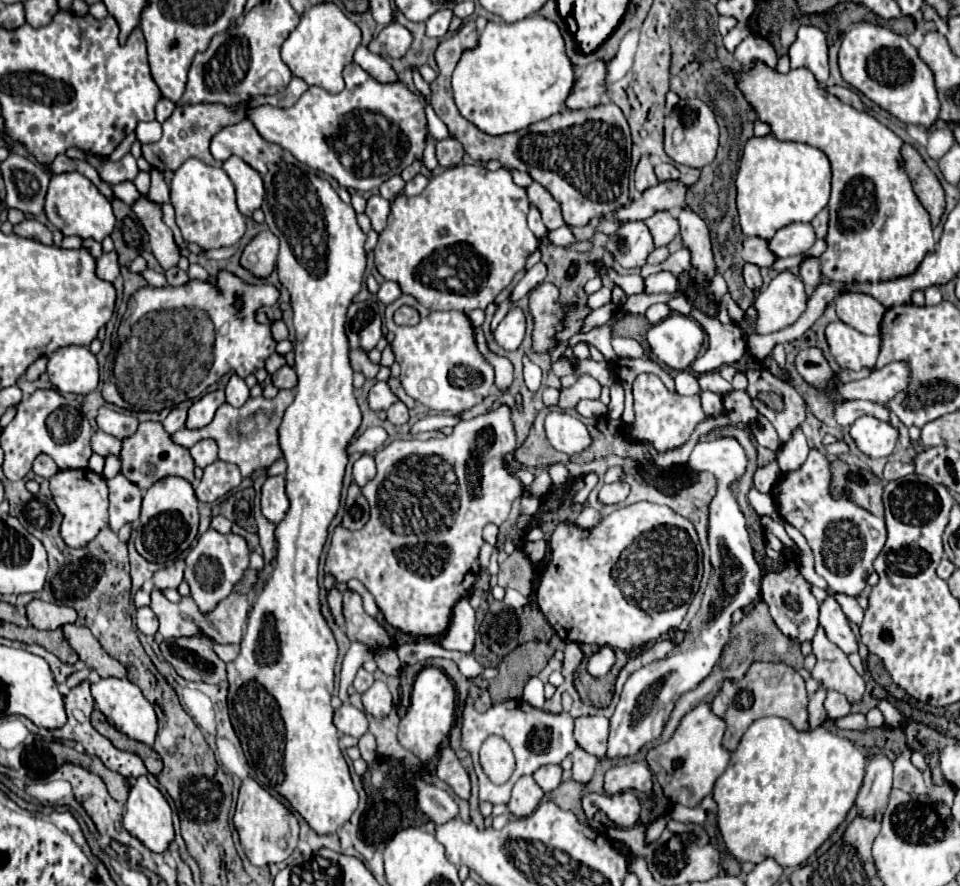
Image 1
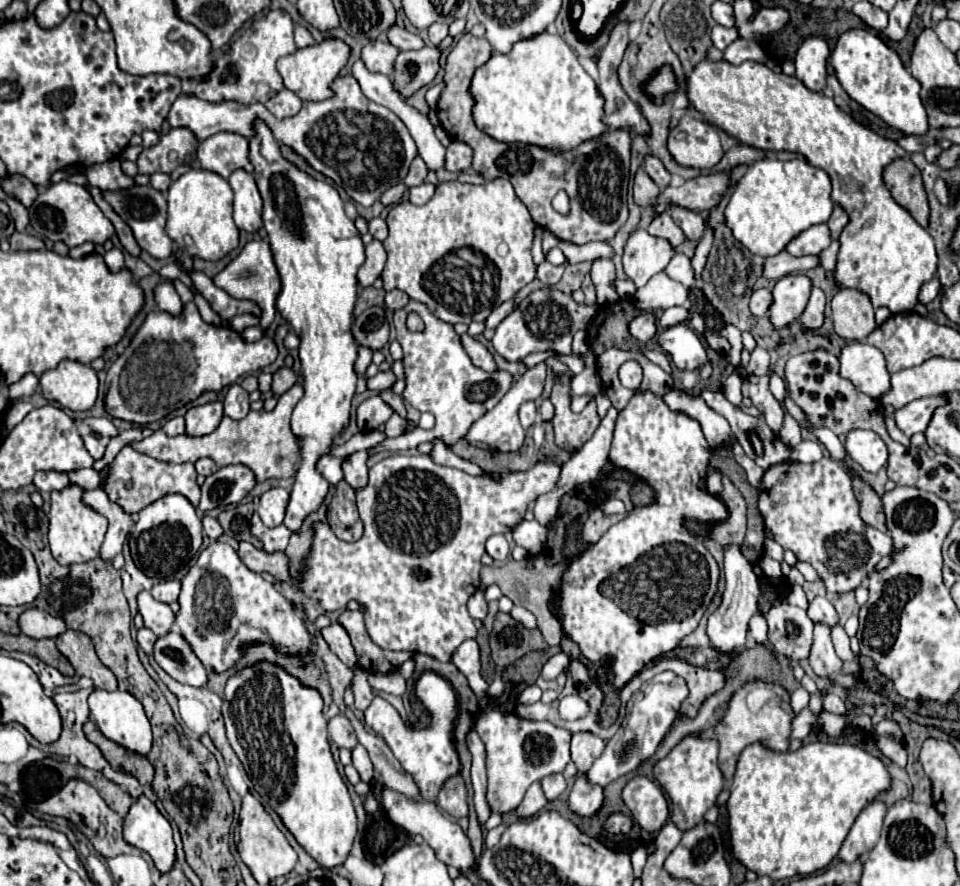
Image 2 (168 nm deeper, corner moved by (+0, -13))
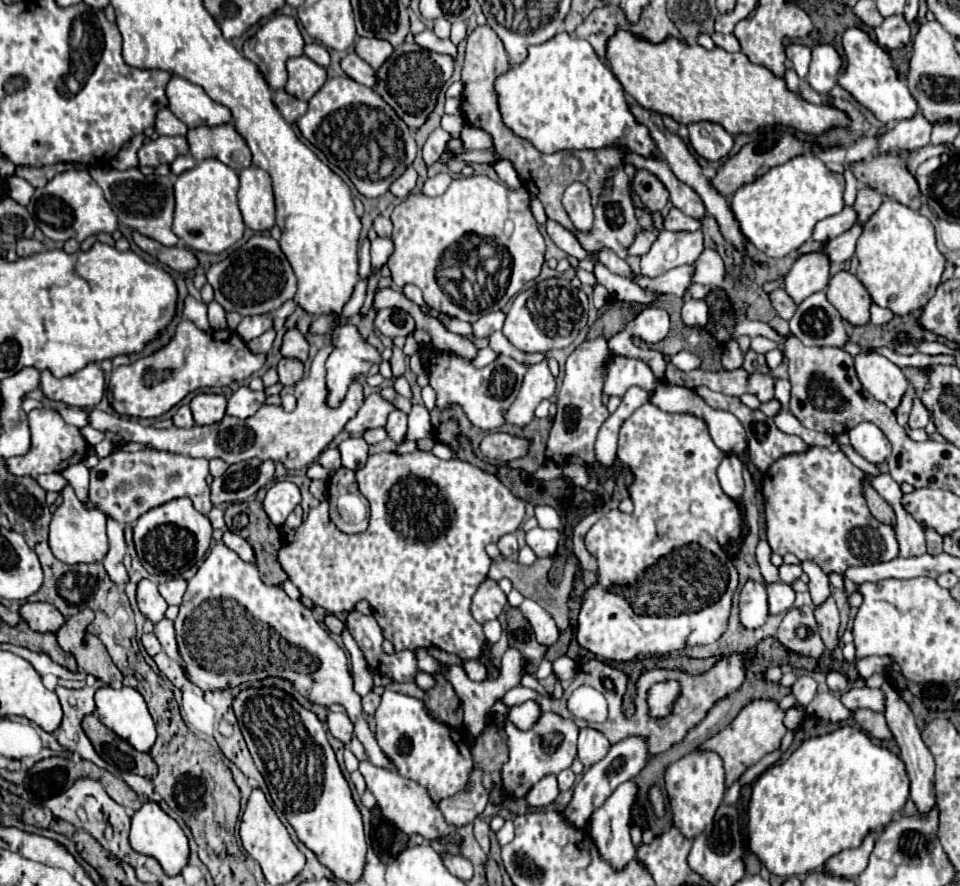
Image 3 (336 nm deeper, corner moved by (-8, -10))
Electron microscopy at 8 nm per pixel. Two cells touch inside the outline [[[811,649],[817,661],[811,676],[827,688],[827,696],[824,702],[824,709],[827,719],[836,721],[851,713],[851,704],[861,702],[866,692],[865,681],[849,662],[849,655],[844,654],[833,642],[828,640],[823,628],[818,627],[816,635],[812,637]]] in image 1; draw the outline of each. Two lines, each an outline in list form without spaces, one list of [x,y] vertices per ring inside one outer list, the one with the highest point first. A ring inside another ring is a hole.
[[[818,627],[816,635],[812,637],[811,649],[816,656],[817,661],[814,669],[811,670],[811,676],[827,688],[827,691],[835,690],[839,694],[846,696],[848,703],[854,704],[861,702],[864,693],[866,692],[865,681],[862,676],[854,669],[849,662],[849,655],[844,654],[842,650],[838,649],[833,642],[828,640],[823,628]]]
[[[835,690],[827,691],[824,709],[827,713],[827,719],[832,721],[844,718],[851,713],[851,705],[848,703],[846,696],[839,694]]]

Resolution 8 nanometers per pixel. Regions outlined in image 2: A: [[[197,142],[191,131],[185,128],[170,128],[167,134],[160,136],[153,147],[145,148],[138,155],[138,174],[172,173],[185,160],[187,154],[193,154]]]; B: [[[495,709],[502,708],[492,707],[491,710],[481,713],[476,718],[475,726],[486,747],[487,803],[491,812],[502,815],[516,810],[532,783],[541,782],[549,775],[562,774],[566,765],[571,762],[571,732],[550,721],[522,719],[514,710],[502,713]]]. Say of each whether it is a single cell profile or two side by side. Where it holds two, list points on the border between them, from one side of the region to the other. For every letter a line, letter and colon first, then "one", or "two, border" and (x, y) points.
A: one
B: one

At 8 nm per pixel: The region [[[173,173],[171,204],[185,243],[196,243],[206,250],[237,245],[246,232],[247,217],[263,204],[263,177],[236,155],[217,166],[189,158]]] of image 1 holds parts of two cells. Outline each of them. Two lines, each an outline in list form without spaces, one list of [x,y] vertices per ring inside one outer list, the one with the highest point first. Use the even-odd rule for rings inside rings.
[[[236,155],[220,165],[234,184],[238,210],[243,216],[251,217],[252,212],[261,208],[265,198],[263,177]]]
[[[189,158],[173,173],[169,186],[171,204],[185,243],[196,243],[206,250],[237,245],[246,232],[247,217],[238,210],[234,184],[221,165],[208,166]]]

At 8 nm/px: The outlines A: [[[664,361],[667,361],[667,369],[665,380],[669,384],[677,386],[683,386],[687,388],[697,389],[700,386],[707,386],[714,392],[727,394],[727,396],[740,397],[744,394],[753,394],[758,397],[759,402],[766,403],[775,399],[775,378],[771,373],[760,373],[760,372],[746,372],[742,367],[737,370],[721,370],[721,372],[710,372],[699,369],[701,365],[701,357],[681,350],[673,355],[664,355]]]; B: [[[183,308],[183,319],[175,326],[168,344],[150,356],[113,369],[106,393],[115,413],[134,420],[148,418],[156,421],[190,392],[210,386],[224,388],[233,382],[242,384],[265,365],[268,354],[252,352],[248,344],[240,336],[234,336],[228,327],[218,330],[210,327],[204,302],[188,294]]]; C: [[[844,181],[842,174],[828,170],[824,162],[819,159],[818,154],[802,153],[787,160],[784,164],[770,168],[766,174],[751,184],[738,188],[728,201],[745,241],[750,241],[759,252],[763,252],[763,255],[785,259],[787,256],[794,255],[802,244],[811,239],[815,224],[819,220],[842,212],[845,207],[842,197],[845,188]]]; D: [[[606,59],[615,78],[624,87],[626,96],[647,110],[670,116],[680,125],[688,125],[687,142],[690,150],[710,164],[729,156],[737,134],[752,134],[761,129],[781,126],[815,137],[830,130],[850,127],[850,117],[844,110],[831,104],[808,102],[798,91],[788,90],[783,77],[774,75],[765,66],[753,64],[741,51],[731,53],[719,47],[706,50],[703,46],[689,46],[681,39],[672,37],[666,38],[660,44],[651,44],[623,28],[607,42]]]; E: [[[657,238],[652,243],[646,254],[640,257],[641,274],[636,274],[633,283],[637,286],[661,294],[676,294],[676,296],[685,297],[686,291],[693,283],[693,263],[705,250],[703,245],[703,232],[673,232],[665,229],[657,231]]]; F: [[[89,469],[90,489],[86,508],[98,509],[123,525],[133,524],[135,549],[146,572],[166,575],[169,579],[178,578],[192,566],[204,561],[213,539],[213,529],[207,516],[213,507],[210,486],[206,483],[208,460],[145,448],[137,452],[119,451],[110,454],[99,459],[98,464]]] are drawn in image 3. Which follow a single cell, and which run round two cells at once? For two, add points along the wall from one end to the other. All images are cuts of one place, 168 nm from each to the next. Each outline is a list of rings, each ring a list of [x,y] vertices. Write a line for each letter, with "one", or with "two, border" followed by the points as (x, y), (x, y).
A: two, border (667, 363), (672, 363), (685, 371), (698, 369)
B: two, border (183, 319), (190, 319), (202, 330), (212, 330)
C: one
D: two, border (688, 125), (702, 120), (713, 121), (719, 123), (733, 136)
E: two, border (692, 265), (689, 263), (678, 265), (653, 277), (641, 273)
F: two, border (206, 515), (201, 513), (185, 496), (181, 496), (159, 506), (151, 507), (133, 524)

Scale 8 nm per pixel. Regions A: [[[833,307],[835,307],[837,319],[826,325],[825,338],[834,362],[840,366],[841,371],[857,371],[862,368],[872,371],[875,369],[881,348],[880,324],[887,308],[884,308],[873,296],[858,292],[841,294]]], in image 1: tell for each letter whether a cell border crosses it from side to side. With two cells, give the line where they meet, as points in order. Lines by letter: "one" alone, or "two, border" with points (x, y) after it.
A: two, border (837, 319), (844, 321), (862, 333), (878, 335)

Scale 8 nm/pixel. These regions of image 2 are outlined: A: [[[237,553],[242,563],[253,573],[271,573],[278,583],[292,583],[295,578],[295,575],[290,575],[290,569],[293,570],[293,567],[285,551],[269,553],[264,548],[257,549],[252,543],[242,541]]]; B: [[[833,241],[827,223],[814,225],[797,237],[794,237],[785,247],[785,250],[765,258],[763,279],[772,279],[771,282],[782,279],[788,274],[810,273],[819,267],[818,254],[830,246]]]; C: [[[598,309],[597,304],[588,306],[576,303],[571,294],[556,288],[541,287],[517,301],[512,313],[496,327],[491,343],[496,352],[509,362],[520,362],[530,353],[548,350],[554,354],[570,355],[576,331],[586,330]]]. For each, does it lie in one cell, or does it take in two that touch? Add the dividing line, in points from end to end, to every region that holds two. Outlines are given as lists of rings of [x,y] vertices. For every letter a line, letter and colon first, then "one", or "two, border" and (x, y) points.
A: one
B: two, border (784, 250), (798, 256), (804, 254), (817, 255)
C: one

